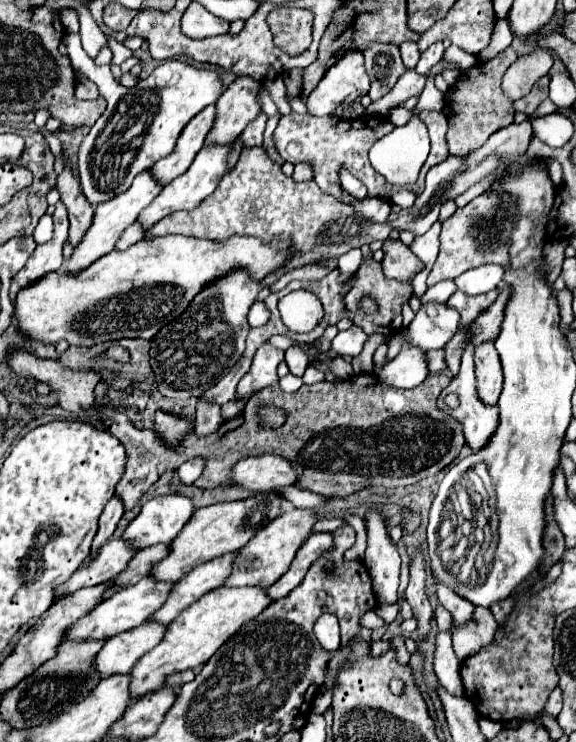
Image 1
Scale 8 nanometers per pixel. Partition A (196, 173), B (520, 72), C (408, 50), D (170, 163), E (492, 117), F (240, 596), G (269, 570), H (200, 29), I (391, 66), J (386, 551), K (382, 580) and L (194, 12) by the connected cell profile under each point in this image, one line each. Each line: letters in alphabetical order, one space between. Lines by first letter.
A
B
C
D
E
F
G
H L
I
J K

